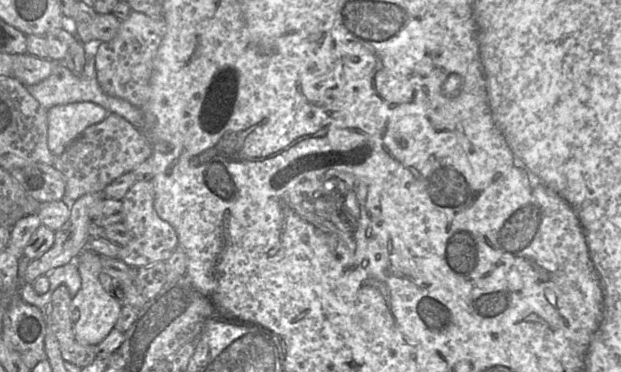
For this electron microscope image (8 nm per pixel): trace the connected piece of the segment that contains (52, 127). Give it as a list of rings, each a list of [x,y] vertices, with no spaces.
[[[92,102],[56,105],[47,110],[47,144],[55,155],[66,148],[89,126],[103,121],[109,115],[103,107]]]

